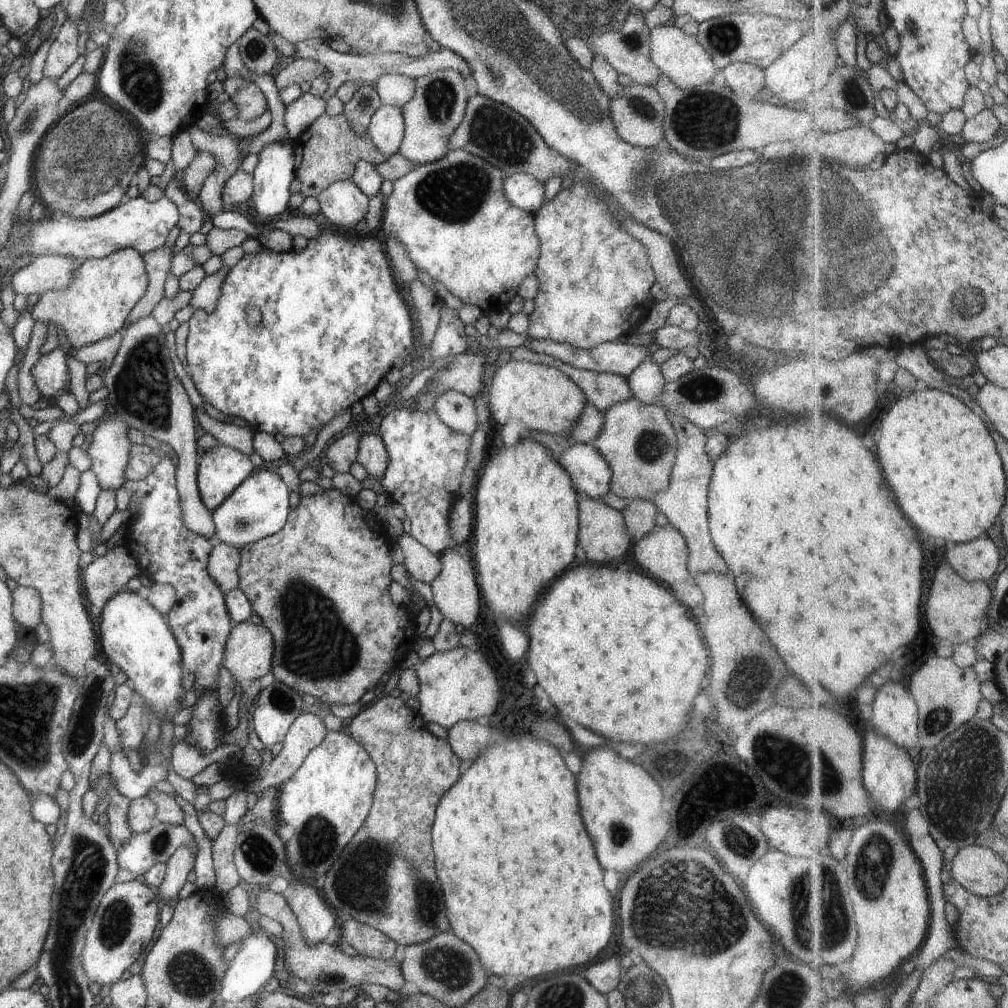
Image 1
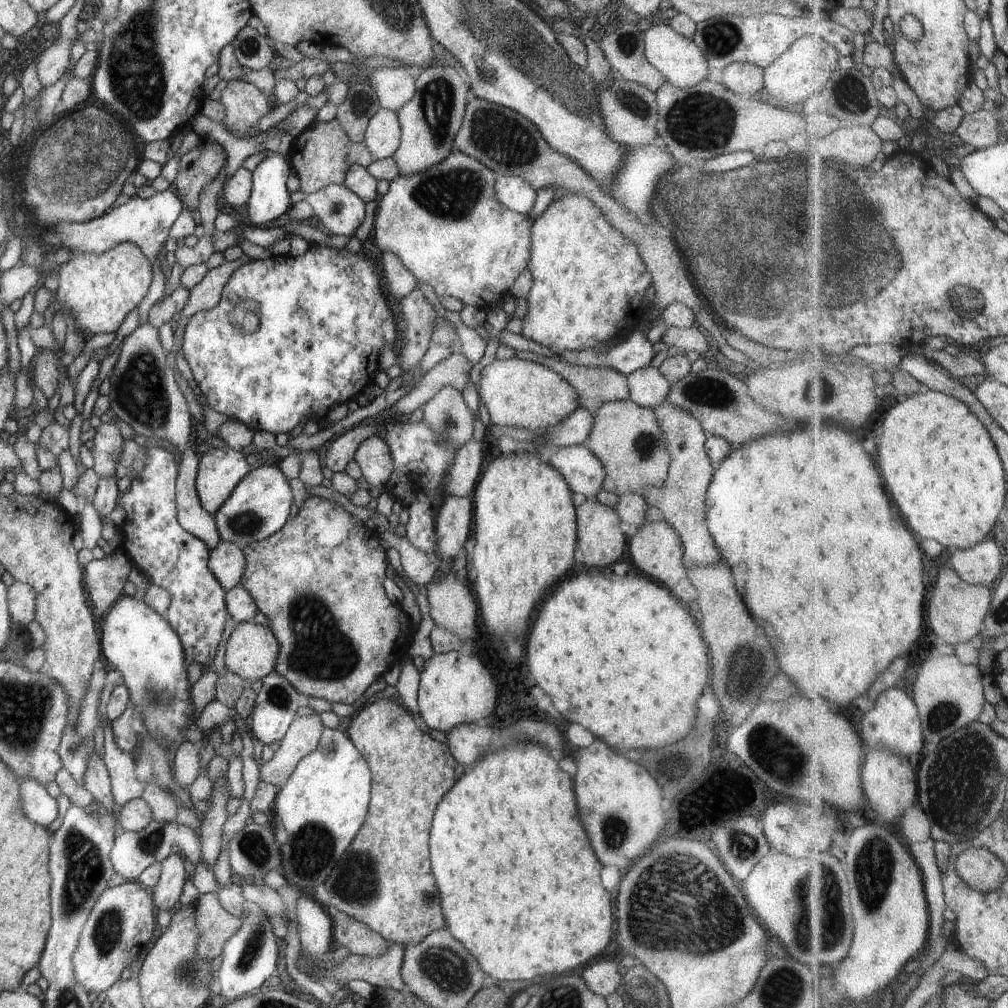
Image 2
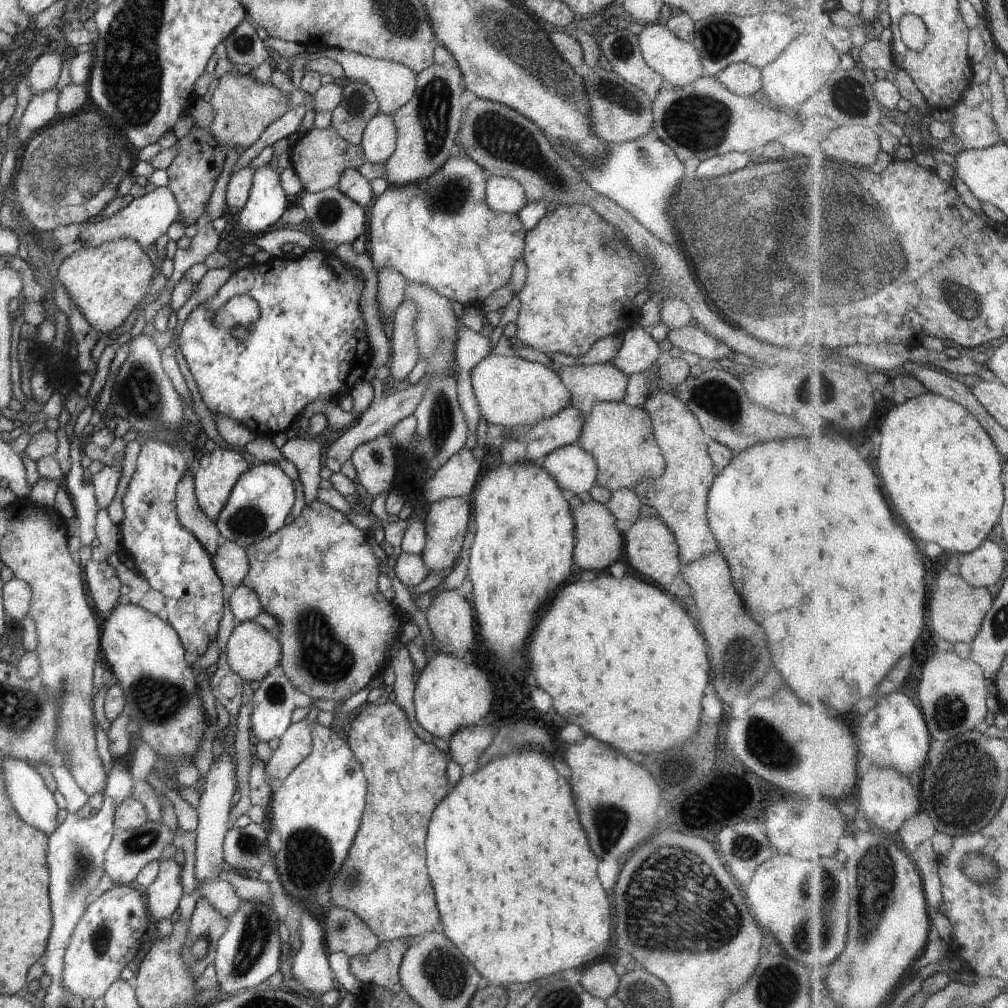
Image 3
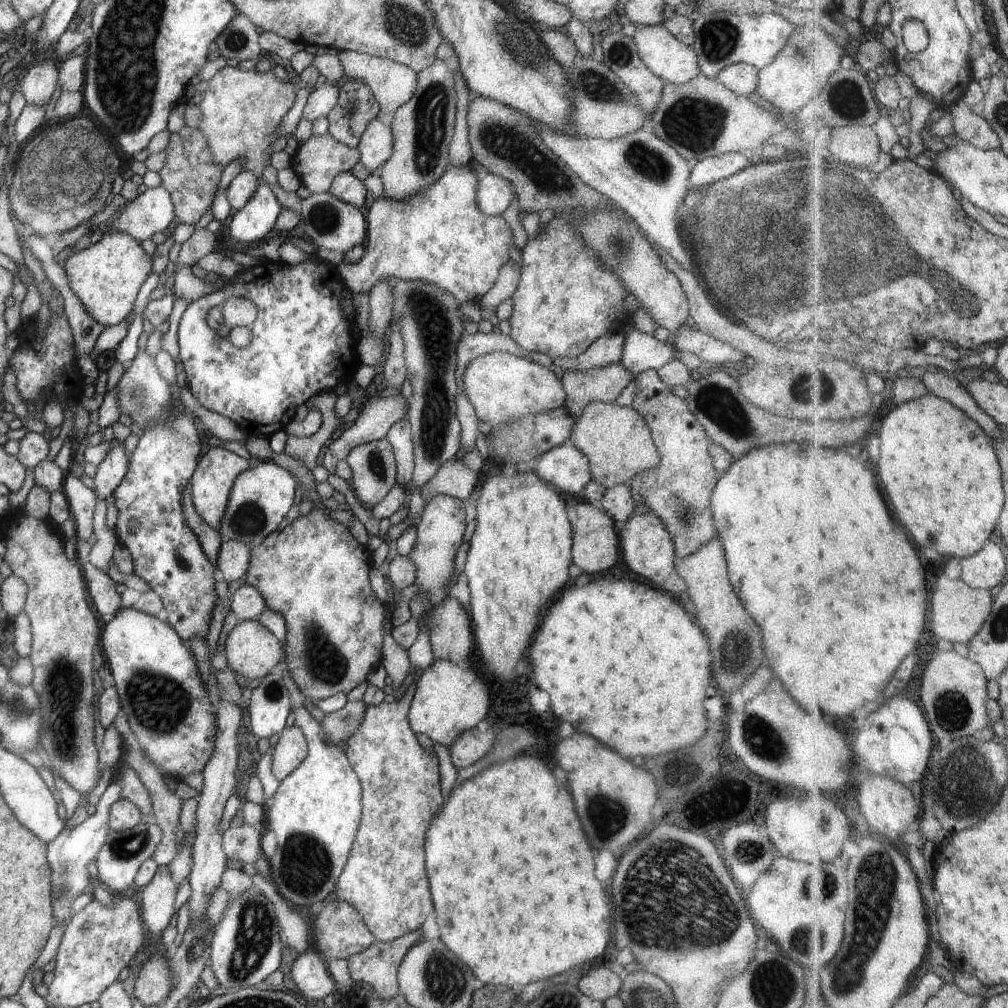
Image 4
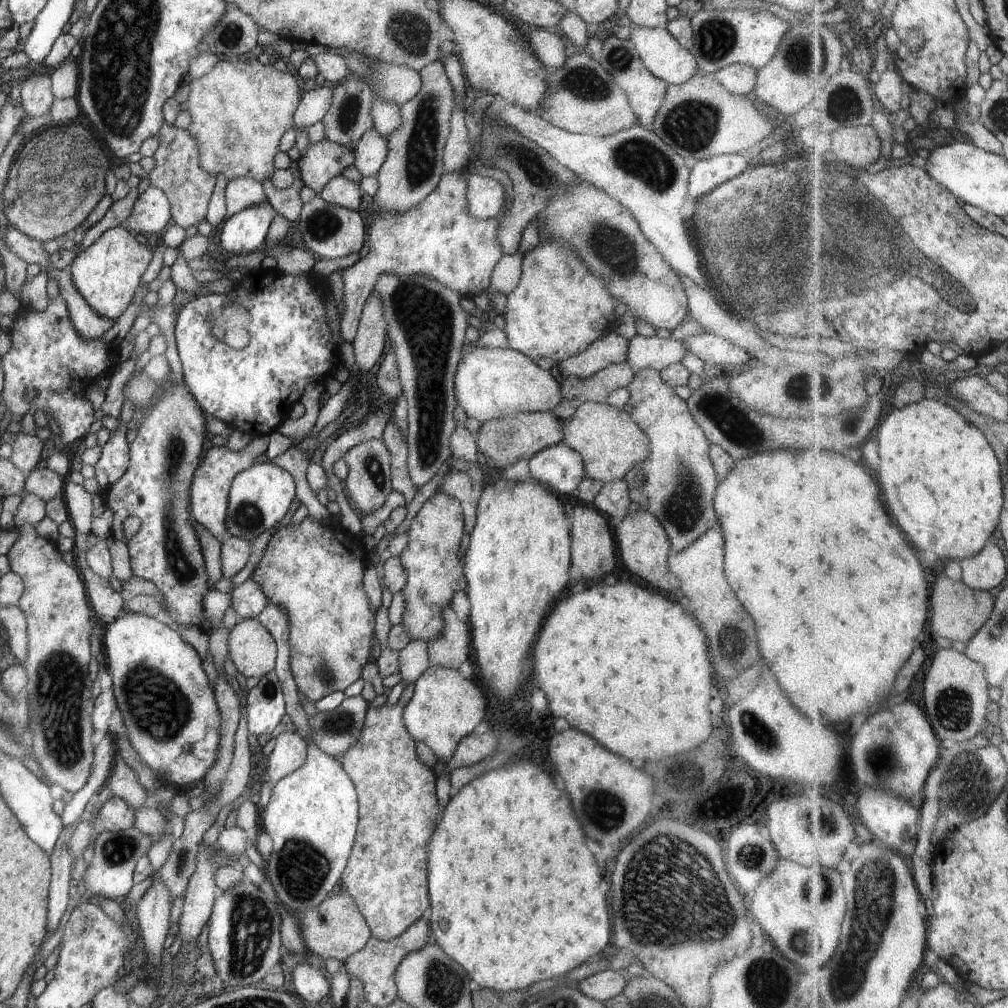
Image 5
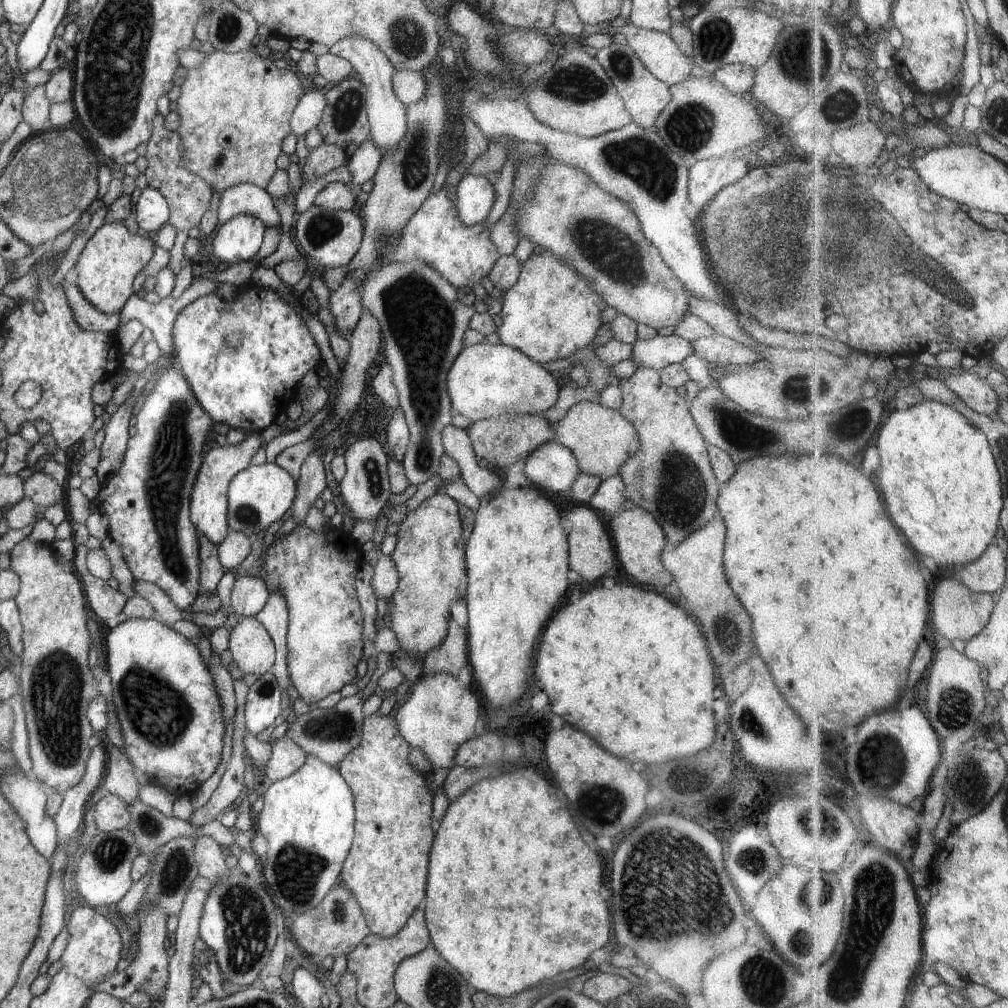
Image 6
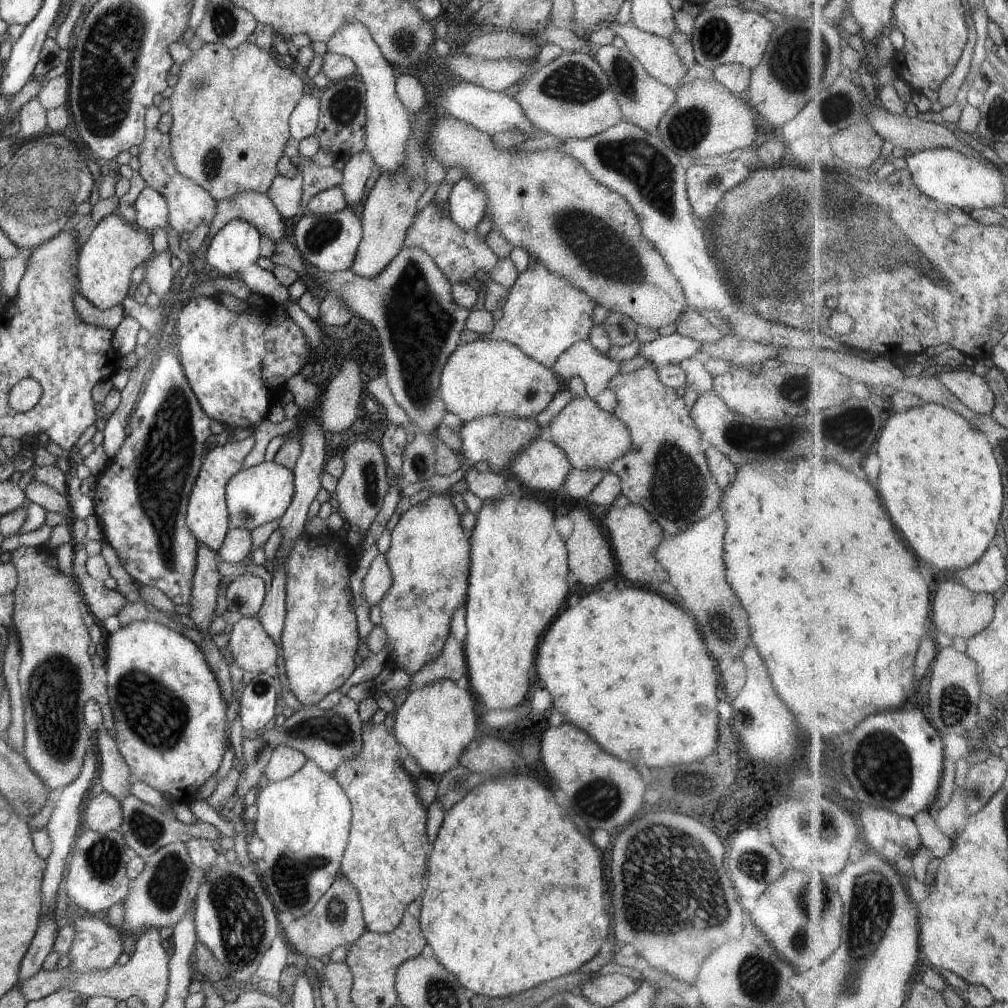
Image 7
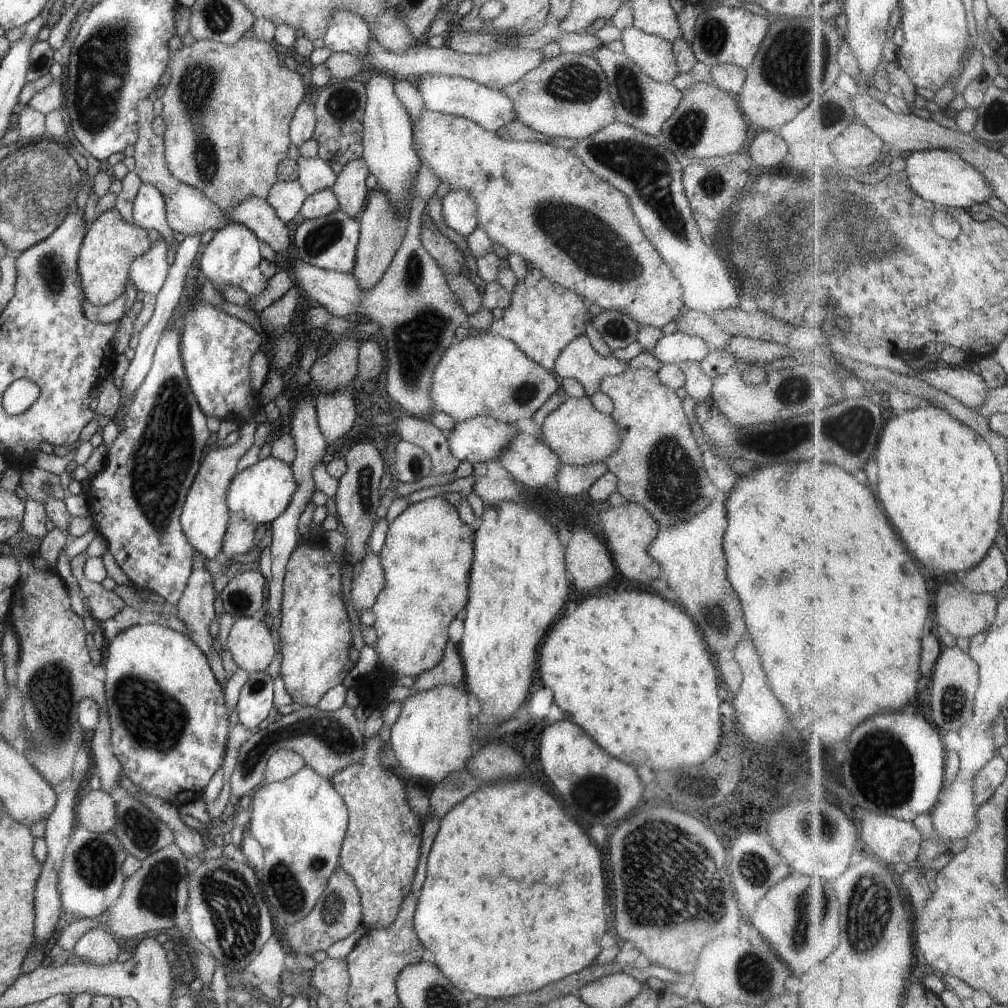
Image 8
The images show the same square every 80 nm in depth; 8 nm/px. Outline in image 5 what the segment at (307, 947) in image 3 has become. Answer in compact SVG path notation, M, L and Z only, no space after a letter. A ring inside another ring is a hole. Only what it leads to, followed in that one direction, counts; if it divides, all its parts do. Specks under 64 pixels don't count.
M306 961L297 963L292 969L291 982L295 991L307 1003L318 1003L329 992L329 982L319 971Z

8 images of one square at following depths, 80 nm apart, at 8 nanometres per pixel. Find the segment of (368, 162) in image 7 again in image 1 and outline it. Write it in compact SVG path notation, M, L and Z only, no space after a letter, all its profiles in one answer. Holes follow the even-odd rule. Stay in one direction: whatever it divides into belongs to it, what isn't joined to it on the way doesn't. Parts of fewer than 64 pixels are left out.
M381 105L371 115L367 133L371 142L387 156L398 152L404 133L404 122L398 106Z

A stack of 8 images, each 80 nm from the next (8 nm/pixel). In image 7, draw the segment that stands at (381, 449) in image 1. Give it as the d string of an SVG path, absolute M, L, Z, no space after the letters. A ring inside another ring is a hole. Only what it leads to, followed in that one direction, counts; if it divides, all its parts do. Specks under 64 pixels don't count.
M361 440L349 444L342 455L344 469L337 479L335 492L332 496L339 504L341 518L347 520L349 526L357 526L360 534L365 534L371 522L375 518L379 507L383 502L383 496L387 492L389 484L385 481L385 466L382 450L371 440Z

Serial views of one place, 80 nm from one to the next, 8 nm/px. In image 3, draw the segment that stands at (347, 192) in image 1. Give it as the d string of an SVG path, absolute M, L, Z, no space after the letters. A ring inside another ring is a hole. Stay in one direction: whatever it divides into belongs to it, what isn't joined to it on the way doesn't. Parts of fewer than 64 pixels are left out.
M335 187L315 192L315 194L305 192L301 194L298 205L301 206L307 220L306 231L309 234L315 234L321 242L331 242L336 247L340 244L351 244L359 234L366 232L367 219L363 208L355 204L351 198L347 198L345 194L341 194Z

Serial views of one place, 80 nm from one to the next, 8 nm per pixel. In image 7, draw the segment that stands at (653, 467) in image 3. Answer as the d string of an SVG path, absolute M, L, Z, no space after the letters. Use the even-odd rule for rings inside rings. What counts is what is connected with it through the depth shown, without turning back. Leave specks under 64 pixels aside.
M587 396L571 399L551 419L545 437L565 451L573 469L607 471L609 465L630 447L630 434L623 422L613 413L599 408Z

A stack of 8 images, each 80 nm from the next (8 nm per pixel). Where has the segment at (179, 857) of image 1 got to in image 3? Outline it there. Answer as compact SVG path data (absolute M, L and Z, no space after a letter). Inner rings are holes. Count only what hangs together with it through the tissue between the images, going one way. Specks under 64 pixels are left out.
M174 858L159 861L155 880L145 888L145 910L149 911L154 923L169 919L178 908L182 897L181 874L182 868L177 866Z

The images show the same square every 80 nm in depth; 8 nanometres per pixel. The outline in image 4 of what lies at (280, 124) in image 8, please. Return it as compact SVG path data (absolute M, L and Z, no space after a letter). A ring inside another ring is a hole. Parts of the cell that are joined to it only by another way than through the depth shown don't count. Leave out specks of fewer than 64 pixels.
M225 65L208 78L208 87L201 95L198 109L202 117L197 128L207 141L214 163L225 166L231 160L244 156L243 171L252 172L258 179L269 165L269 148L277 138L274 130L296 99L291 83L279 82L272 69L257 74L254 69L239 70Z

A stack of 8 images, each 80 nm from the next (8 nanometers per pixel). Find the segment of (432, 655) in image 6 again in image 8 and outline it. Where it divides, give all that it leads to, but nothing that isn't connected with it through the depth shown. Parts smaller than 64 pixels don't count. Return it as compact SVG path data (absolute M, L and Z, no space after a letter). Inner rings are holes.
M448 640L444 646L441 660L426 671L420 672L414 677L411 688L415 692L426 691L439 685L456 686L463 681L464 672L462 662L457 650L457 644Z

